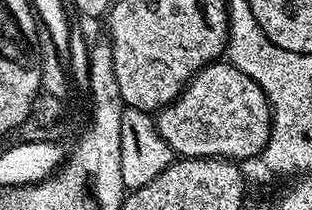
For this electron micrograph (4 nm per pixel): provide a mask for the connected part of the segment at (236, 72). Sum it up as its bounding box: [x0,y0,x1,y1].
[157,61,271,160]

